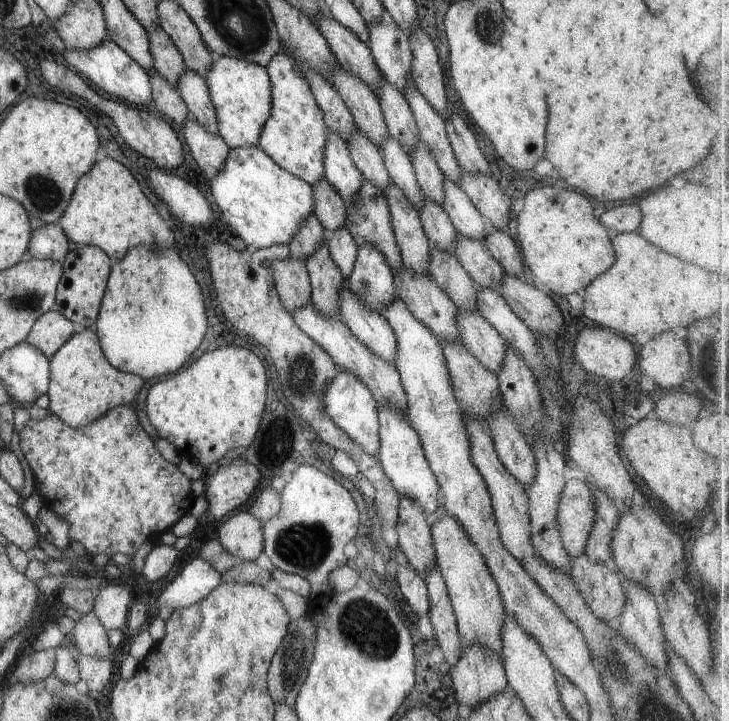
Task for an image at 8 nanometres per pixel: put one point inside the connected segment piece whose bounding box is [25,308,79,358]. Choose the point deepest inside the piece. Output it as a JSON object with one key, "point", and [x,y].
{"point":[52,330]}

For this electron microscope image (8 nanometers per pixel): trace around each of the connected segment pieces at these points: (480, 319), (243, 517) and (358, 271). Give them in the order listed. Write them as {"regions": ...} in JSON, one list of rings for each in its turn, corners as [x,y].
{"regions":[[[[459,312],[458,330],[470,354],[498,376],[507,344],[496,329],[478,312]]],[[[241,511],[218,528],[218,540],[228,554],[241,561],[255,561],[263,551],[263,522]]],[[[368,242],[357,248],[356,262],[347,283],[356,298],[378,314],[397,297],[394,276],[384,254]]]]}

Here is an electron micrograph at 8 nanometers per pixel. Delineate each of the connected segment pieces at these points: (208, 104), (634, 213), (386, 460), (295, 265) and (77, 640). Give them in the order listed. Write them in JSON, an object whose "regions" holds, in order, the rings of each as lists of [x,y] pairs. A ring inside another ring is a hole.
{"regions":[[[[186,69],[186,72],[178,80],[177,89],[191,116],[204,126],[206,132],[210,132],[214,136],[220,136],[218,134],[220,130],[218,130],[216,108],[214,108],[207,82],[204,78],[198,76],[196,72]]],[[[617,204],[608,205],[606,212],[599,218],[600,224],[614,234],[632,233],[638,231],[642,222],[642,213],[637,204]]],[[[379,406],[378,420],[380,422],[380,450],[378,450],[378,458],[382,465],[382,470],[394,490],[400,496],[408,496],[410,500],[414,500],[427,515],[433,513],[440,505],[441,499],[439,494],[439,484],[430,468],[418,433],[408,420],[408,415],[398,408],[390,408],[390,406]]],[[[274,260],[271,266],[274,286],[286,312],[292,316],[301,304],[311,302],[311,284],[306,263],[302,260]]],[[[93,611],[83,613],[80,620],[75,622],[70,638],[82,655],[111,658],[114,652],[107,637],[107,629],[100,624]]]]}

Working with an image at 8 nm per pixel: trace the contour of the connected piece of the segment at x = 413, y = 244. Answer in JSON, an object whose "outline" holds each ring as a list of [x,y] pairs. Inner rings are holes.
{"outline":[[[388,184],[384,193],[391,214],[396,244],[400,250],[403,267],[416,274],[428,276],[431,244],[426,238],[419,212],[408,202],[396,184]]]}

